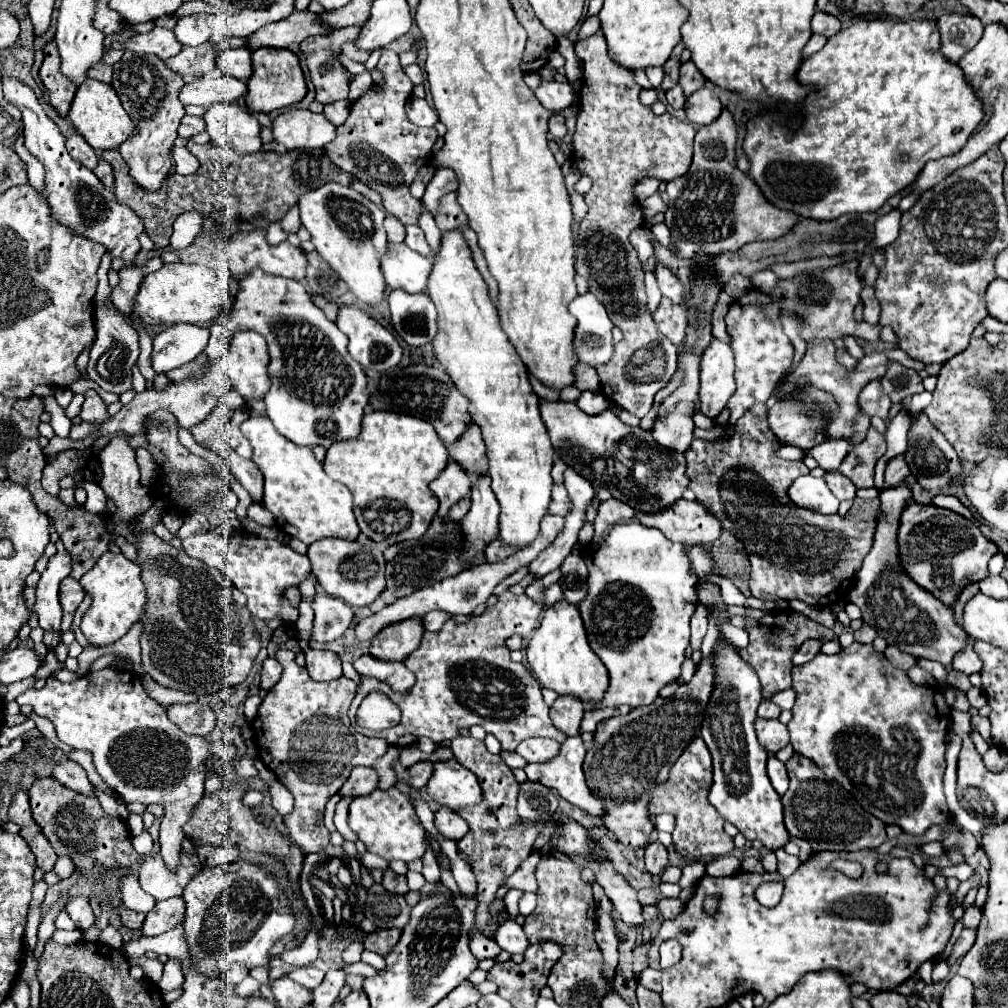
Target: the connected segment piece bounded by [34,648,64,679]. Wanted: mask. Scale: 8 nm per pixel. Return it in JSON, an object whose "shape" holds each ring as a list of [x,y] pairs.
{"shape":[[[48,648],[48,652],[45,658],[44,663],[41,668],[35,673],[35,678],[48,678],[52,675],[52,673],[58,669],[63,669],[63,663],[59,662],[51,648]]]}

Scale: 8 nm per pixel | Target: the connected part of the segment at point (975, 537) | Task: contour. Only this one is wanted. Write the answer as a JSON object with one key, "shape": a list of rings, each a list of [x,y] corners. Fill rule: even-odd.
{"shape":[[[909,502],[903,510],[899,522],[899,556],[907,574],[921,586],[927,588],[931,594],[939,596],[947,606],[955,602],[959,592],[977,580],[989,576],[987,562],[999,550],[991,544],[977,524],[957,512],[933,506],[933,504],[919,504]]]}

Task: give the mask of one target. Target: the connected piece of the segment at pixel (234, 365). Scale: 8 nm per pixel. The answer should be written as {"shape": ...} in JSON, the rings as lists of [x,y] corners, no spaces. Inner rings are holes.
{"shape":[[[239,330],[223,356],[233,388],[245,400],[263,398],[269,388],[265,338],[253,330]]]}

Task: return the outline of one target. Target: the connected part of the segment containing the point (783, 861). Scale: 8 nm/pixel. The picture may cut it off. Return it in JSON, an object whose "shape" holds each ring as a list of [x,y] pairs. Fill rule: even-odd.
{"shape":[[[779,848],[777,852],[777,860],[779,860],[779,868],[777,868],[777,872],[783,876],[783,878],[787,878],[787,876],[791,876],[797,868],[799,868],[799,858],[797,856],[791,856],[791,854],[787,854],[785,852],[785,848]]]}

